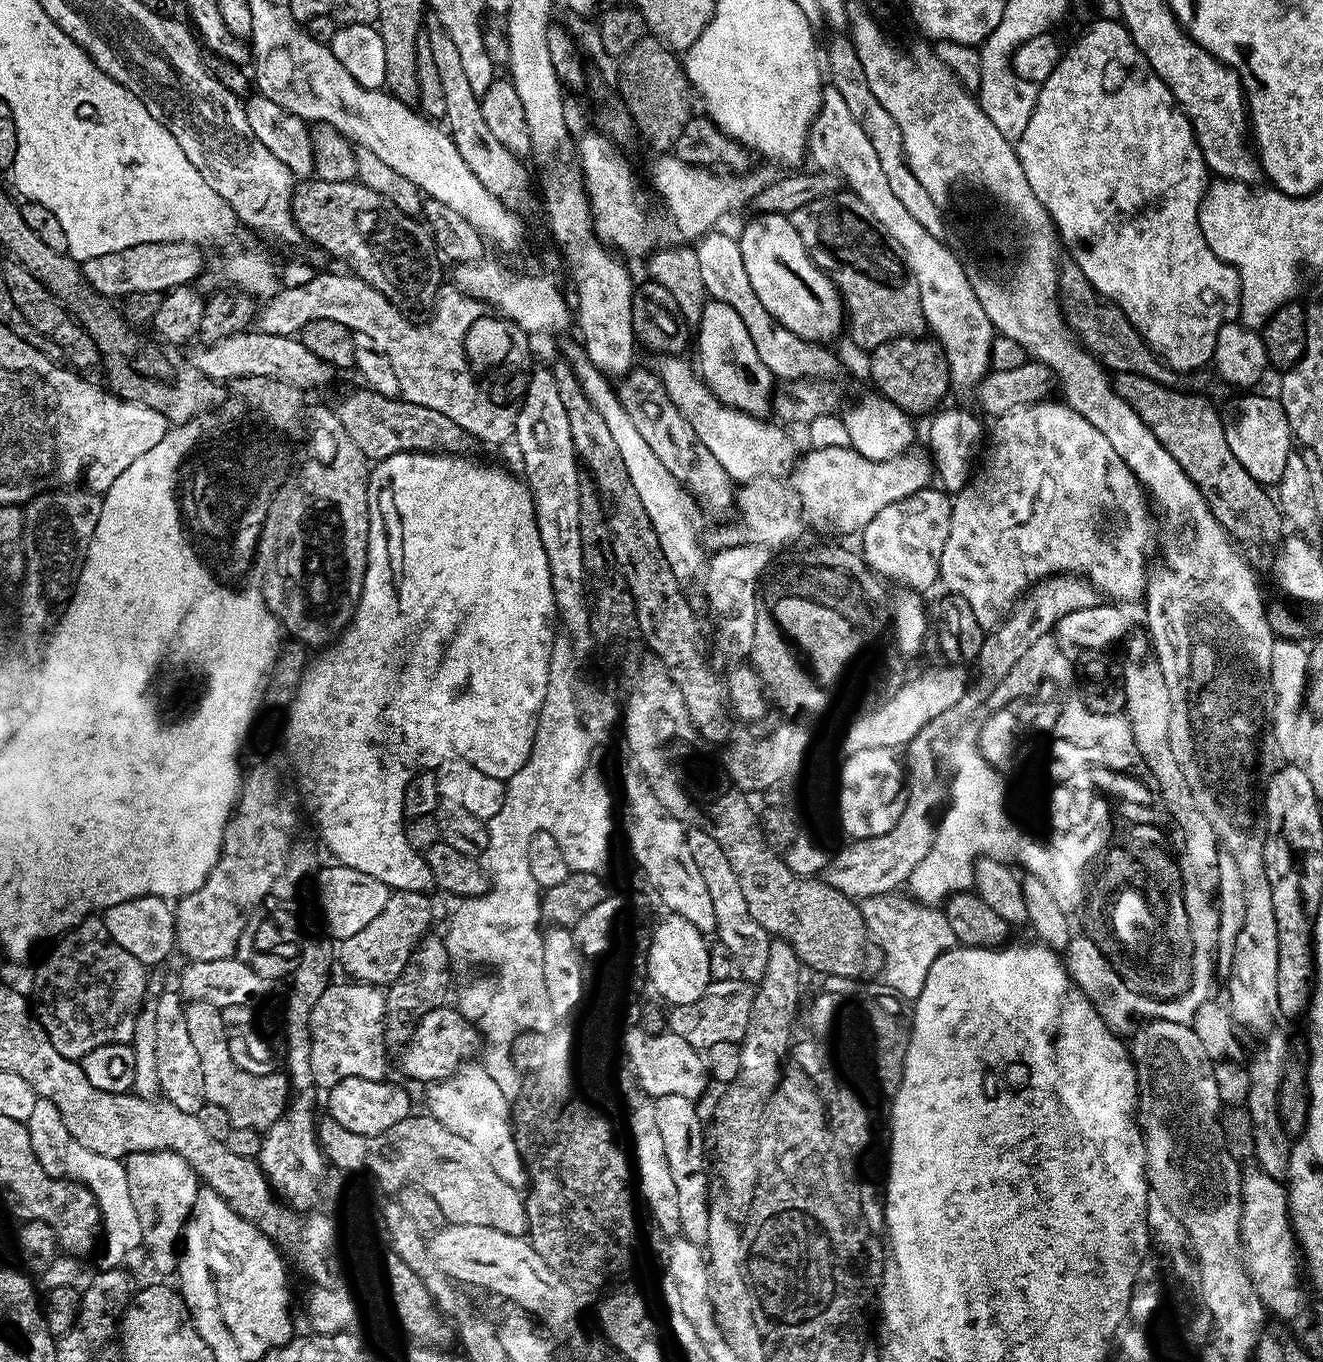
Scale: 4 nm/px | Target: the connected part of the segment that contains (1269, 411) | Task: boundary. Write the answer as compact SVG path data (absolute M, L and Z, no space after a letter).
M1244 394L1241 400L1232 400L1222 412L1224 422L1224 433L1226 434L1226 446L1230 446L1230 454L1242 462L1246 474L1250 478L1257 480L1261 486L1276 486L1279 479L1282 478L1282 470L1285 469L1288 456L1294 453L1294 437L1292 427L1284 413L1284 407L1280 404L1279 399L1268 396L1252 396L1256 394Z

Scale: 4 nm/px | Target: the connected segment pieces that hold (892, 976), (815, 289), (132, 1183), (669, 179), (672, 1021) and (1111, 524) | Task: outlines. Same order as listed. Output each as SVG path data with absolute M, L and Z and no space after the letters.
M889 894L869 896L859 901L860 912L873 940L884 952L882 980L895 995L915 1002L926 986L926 974L941 952L957 947L958 941L943 911L930 904L921 904L911 895Z
M764 212L753 217L739 232L737 244L758 302L762 302L786 330L798 334L798 338L832 342L828 340L839 332L841 335L846 324L844 300L836 285L808 256L801 235L785 213Z
M135 1152L123 1163L129 1179L130 1198L142 1224L143 1247L148 1248L158 1267L175 1269L178 1264L178 1245L184 1234L184 1226L200 1199L202 1181L186 1158L176 1152Z
M673 153L657 155L652 164L652 182L666 206L675 236L680 242L694 242L713 231L718 220L743 203L749 203L766 186L777 179L777 169L770 164L753 167L744 173L718 174L703 165L682 162Z
M743 978L735 979L713 979L708 989L702 994L702 998L698 998L698 1002L675 1005L667 1013L667 1027L670 1031L678 1034L678 1038L686 1038L686 1042L690 1042L690 1046L694 1046L697 1050L707 1050L710 1046L716 1045L717 1042L739 1042L743 1040L746 1034L746 1022L750 1022L750 1006L754 1002L756 990L749 981Z
M1041 402L1038 404L1023 404L1011 408L1006 414L995 417L992 433L987 433L986 447L982 452L982 459L978 467L968 478L968 485L959 489L952 500L952 517L950 518L950 534L946 538L946 546L942 546L942 562L940 563L940 580L945 584L948 592L958 594L970 602L970 610L974 610L974 618L984 629L991 630L1012 611L1017 600L1034 584L1040 583L1048 576L1057 574L1075 574L1085 577L1096 587L1097 593L1104 592L1109 601L1124 602L1122 600L1143 601L1148 586L1149 569L1144 569L1144 555L1148 552L1148 539L1154 536L1154 520L1148 517L1150 500L1144 488L1136 479L1136 475L1118 458L1114 446L1103 436L1102 430L1090 426L1082 414L1078 414L1063 402Z

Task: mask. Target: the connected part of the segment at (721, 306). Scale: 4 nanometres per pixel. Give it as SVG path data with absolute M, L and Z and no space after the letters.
M709 299L705 303L700 323L700 364L698 372L709 390L722 403L752 416L763 417L770 401L773 399L772 372L758 358L758 350L754 350L754 342L750 342L750 333L738 318L738 313L726 302Z

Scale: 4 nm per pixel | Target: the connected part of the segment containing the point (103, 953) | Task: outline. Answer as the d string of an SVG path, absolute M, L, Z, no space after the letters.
M93 914L76 925L71 932L65 932L51 945L52 953L48 961L36 972L36 1000L34 996L34 1015L46 1030L54 1050L66 1058L77 1062L83 1060L90 1050L107 1044L127 1044L134 1034L134 1026L145 1006L148 992L149 969L134 954L129 954L110 938L103 919Z

